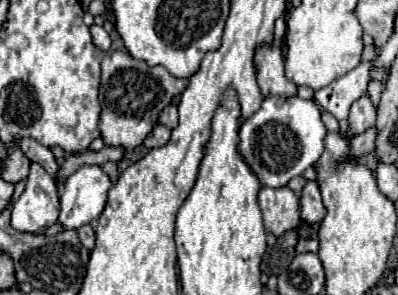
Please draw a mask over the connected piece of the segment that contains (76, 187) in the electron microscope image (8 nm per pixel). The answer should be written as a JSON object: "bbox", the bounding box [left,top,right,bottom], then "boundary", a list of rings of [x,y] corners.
{"bbox":[59,165,113,229],"boundary":[[[81,165],[65,183],[65,189],[61,193],[61,215],[59,215],[59,223],[65,229],[79,229],[81,225],[93,223],[99,219],[103,207],[107,203],[108,191],[113,186],[113,181],[109,183],[107,173],[97,167],[97,165]]]}

